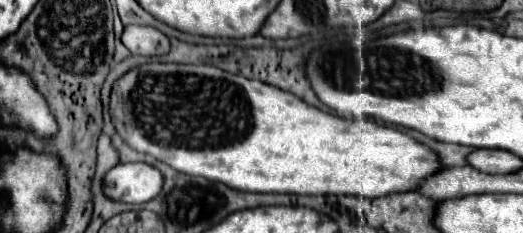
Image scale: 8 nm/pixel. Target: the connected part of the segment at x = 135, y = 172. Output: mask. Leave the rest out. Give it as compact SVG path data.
M119 163L105 177L107 197L123 203L147 203L163 189L163 175L149 163Z

